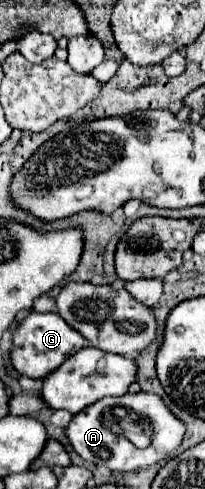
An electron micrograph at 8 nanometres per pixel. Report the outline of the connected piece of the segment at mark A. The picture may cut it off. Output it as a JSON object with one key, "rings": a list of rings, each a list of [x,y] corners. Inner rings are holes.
{"rings":[[[136,392],[118,398],[102,398],[98,404],[86,408],[72,418],[66,428],[68,440],[80,458],[94,466],[106,466],[114,472],[134,472],[154,464],[160,464],[176,454],[186,434],[186,426],[178,420],[172,410],[164,404],[158,394]],[[144,434],[148,436],[148,446],[138,448],[128,436]]]}

